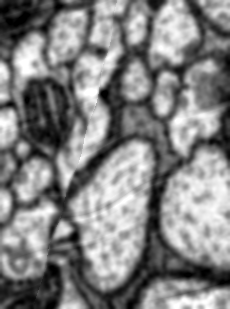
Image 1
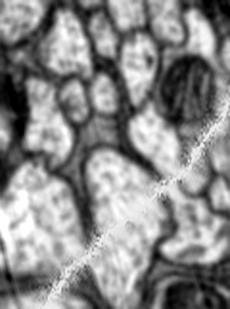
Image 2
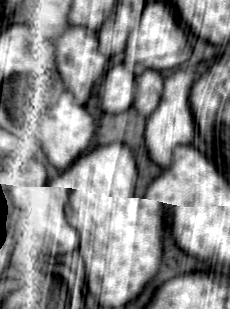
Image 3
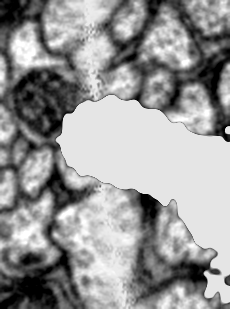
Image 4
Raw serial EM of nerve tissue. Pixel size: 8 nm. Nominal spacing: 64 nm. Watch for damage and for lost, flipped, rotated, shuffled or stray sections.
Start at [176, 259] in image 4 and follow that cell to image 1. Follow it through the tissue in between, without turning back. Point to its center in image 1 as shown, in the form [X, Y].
[205, 216]

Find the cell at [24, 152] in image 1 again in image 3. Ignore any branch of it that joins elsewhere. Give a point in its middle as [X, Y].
[4, 144]

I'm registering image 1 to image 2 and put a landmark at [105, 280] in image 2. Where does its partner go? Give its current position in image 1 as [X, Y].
[127, 259]

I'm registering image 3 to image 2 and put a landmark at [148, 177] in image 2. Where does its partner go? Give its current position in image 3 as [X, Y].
[75, 171]

